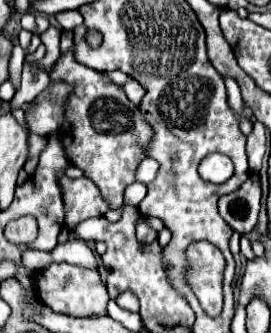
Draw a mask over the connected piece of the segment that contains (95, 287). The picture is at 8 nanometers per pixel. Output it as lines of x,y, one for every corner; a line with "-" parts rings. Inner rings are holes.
51,263
39,277
37,277
39,295
47,307
55,313
69,315
69,317
99,317
107,315
107,287
99,279
99,273
89,267
69,265
69,263

